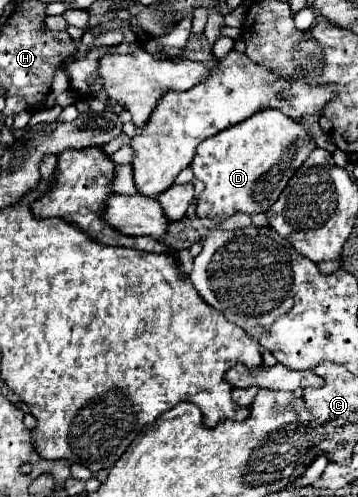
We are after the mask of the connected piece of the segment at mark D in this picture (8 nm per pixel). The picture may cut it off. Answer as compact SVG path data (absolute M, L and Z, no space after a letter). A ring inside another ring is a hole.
M264 109L206 139L198 147L198 155L190 165L196 179L206 185L196 205L198 217L226 219L234 213L266 213L314 149L316 143L310 139L306 129L290 117L284 117L278 109Z

